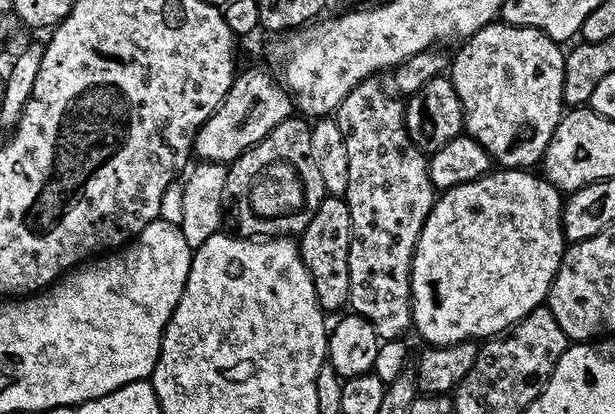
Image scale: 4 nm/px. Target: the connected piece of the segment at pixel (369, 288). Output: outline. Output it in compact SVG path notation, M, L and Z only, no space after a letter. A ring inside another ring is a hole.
M368 80L357 84L357 88L353 88L353 92L349 92L349 96L345 96L345 100L341 100L341 104L335 109L333 115L336 124L341 128L341 136L345 140L345 153L349 156L349 182L345 195L349 216L353 220L353 236L349 244L349 306L354 313L360 314L365 320L369 320L369 324L373 324L373 332L377 332L377 336L385 342L394 338L403 338L406 335L406 330L412 329L411 261L415 255L415 245L421 236L421 228L425 224L437 197L437 191L432 186L431 177L427 171L428 155L418 150L409 140L407 129L403 123L403 108L404 103L394 93L388 92L386 94L383 91L383 86L379 83L379 80Z

